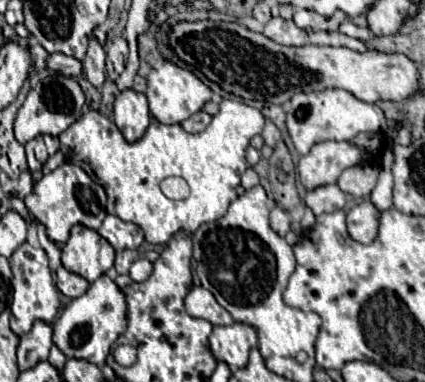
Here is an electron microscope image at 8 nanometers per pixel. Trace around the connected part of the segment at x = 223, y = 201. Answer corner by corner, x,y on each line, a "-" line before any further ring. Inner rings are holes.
222,100
218,114
198,134
188,134
178,124
166,126
152,120
144,138
128,144
110,118
90,110
62,132
60,150
70,162
96,176
108,196
108,214
138,224
148,244
168,244
180,230
194,236
202,224
220,220
226,214
230,202
238,198
236,186
248,168
246,148
262,128
264,116
256,108
236,100
-
168,176
184,178
190,186
190,196
184,200
166,198
160,182

